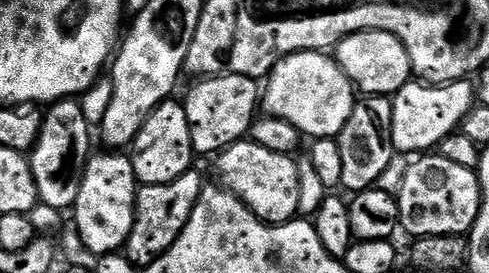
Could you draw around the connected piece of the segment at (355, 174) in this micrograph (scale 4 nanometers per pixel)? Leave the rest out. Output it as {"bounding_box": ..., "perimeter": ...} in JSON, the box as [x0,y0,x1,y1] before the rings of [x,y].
{"bounding_box":[338,95,393,193],"perimeter":[[[387,95],[361,98],[350,113],[350,121],[340,131],[338,142],[342,149],[342,181],[340,187],[348,193],[365,191],[377,186],[386,165],[393,157],[392,99]]]}

